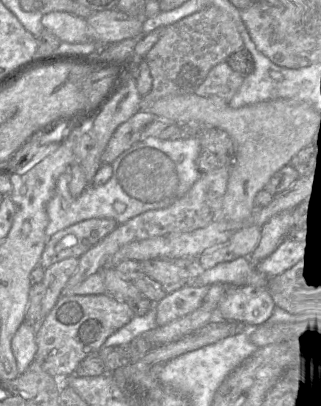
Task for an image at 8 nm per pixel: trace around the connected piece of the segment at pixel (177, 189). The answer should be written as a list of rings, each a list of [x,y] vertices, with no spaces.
[[[150,137],[136,142],[111,163],[112,175],[105,184],[98,187],[88,185],[78,197],[73,197],[68,189],[71,174],[67,171],[57,179],[53,197],[57,195],[57,201],[64,206],[70,226],[92,218],[113,219],[121,225],[146,211],[166,208],[183,197],[200,177],[196,166],[199,153],[200,142],[197,137],[176,140]]]

